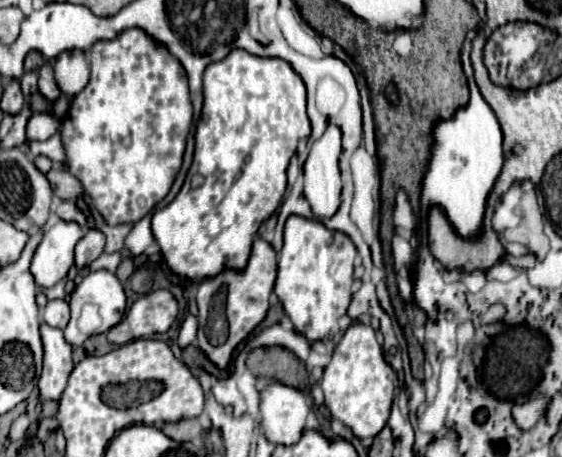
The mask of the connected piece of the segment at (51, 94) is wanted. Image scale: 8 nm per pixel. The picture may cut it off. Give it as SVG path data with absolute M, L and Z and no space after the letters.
M49 63L39 69L39 91L41 91L49 101L55 101L55 99L61 95L59 87L57 87L57 83L55 83L53 67L51 67Z

